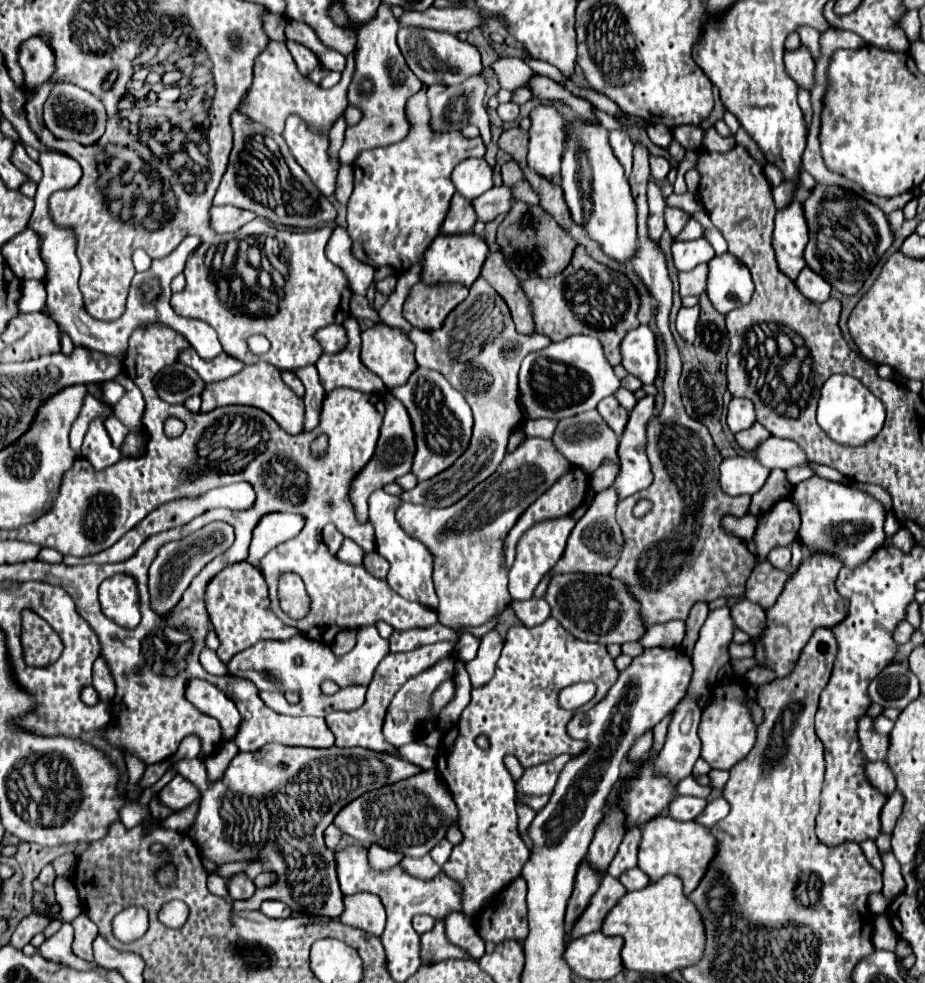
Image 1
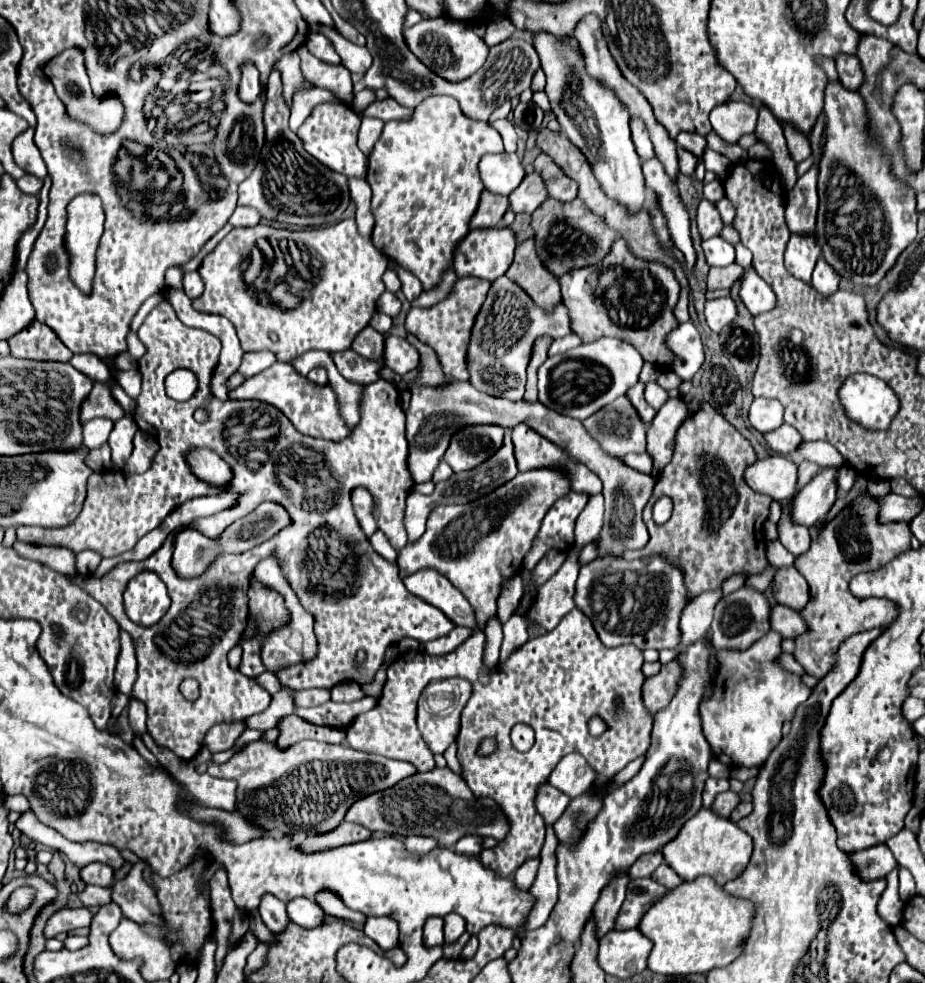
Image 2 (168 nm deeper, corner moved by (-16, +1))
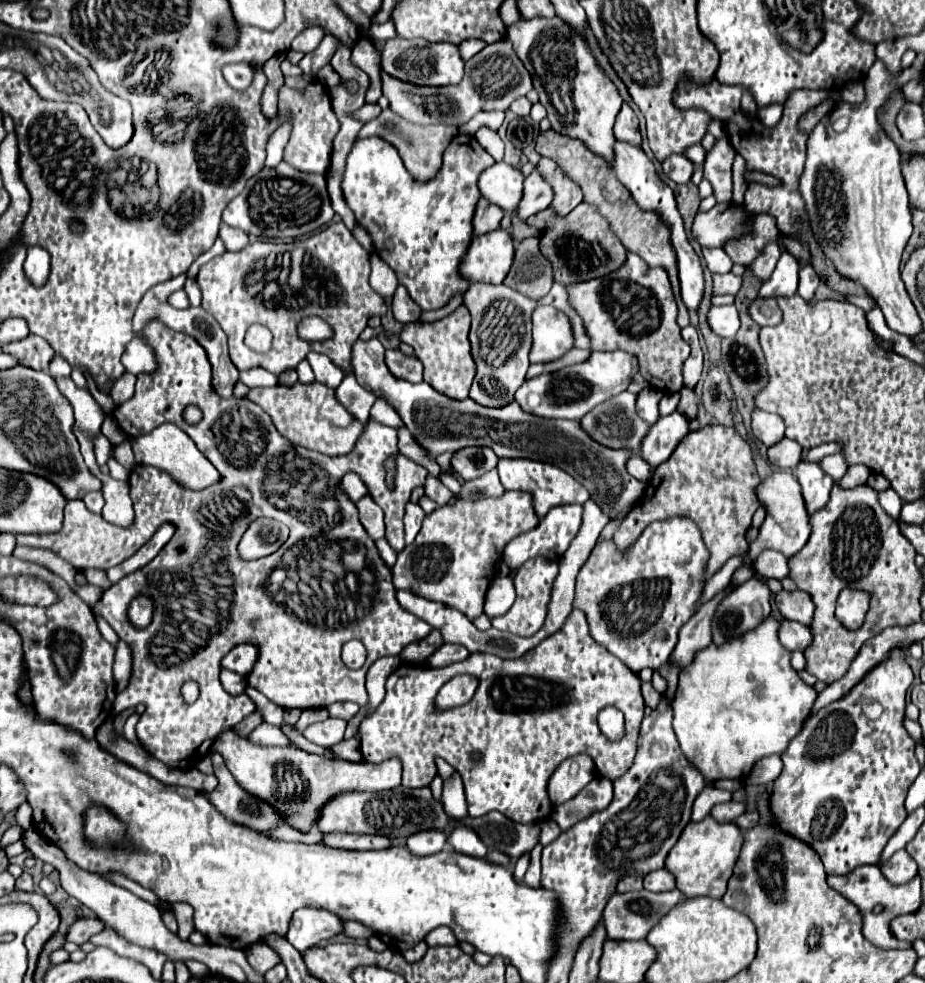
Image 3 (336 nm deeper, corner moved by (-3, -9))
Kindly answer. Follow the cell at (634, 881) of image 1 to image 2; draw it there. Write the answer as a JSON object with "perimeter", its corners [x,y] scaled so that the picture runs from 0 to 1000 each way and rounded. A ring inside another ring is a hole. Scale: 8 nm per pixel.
{"perimeter":[[[716,878],[716,880],[705,888],[705,894],[711,896],[714,900],[718,900],[720,904],[726,904],[726,902],[731,902],[731,900],[737,898],[737,894],[735,894],[720,878]]]}

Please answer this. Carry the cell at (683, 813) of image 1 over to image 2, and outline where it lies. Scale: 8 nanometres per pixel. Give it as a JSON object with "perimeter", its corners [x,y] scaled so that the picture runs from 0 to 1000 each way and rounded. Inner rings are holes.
{"perimeter":[[[783,805],[783,807],[778,807],[778,809],[772,813],[772,817],[770,817],[768,823],[770,823],[774,829],[778,829],[778,831],[787,831],[798,817],[800,817],[800,813],[798,813],[796,807]]]}

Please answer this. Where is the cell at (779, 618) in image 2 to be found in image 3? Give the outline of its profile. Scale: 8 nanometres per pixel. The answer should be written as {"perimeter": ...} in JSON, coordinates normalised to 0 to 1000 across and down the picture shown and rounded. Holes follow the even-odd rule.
{"perimeter":[[[844,632],[842,652],[853,662],[862,662],[862,660],[864,662],[870,662],[879,654],[879,646],[877,646],[877,640],[870,638],[870,636],[866,636],[866,634]]]}

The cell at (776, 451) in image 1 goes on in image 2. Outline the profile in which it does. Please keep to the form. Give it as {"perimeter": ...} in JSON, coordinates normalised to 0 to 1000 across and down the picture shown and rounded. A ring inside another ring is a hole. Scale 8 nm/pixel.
{"perimeter":[[[867,449],[858,459],[858,463],[867,469],[882,471],[886,477],[912,473],[912,467],[895,449]]]}

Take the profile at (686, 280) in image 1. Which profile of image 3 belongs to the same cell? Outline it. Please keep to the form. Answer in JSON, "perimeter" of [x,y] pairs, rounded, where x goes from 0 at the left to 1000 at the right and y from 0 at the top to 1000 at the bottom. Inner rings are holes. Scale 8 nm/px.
{"perimeter":[[[784,278],[784,280],[771,280],[771,298],[773,300],[782,300],[782,298],[790,298],[797,300],[797,296],[801,294],[803,284],[792,280],[792,278]]]}

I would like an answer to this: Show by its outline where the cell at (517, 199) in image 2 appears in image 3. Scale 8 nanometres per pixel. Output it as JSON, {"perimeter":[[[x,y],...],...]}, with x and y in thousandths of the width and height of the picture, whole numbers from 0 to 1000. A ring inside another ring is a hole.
{"perimeter":[[[576,172],[576,176],[568,182],[568,192],[565,192],[565,202],[561,207],[561,221],[570,223],[574,219],[578,219],[581,215],[587,215],[596,209],[598,204],[598,192],[596,188],[585,180],[585,176],[581,172]]]}

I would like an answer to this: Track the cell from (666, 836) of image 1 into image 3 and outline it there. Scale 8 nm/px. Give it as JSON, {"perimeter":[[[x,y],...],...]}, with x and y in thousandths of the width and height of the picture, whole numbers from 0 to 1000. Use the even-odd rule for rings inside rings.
{"perimeter":[[[764,829],[756,837],[745,837],[732,860],[725,864],[719,882],[730,890],[732,904],[743,913],[773,913],[779,915],[786,904],[786,896],[792,888],[792,880],[803,860],[803,847],[795,837],[775,837]]]}

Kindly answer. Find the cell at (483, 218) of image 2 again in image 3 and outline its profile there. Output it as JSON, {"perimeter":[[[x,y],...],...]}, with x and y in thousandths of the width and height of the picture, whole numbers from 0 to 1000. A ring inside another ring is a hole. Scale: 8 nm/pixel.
{"perimeter":[[[520,200],[514,213],[514,221],[511,221],[514,239],[524,239],[529,235],[539,233],[542,223],[544,223],[544,213],[539,213],[537,209],[531,209],[526,202]]]}

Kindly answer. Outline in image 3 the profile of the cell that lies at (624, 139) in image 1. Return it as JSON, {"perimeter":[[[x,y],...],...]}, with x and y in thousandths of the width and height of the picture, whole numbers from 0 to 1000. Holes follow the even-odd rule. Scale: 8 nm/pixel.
{"perimeter":[[[674,105],[667,121],[665,121],[665,139],[667,141],[676,141],[678,145],[693,145],[693,137],[691,137],[691,121],[684,115],[684,111]]]}

